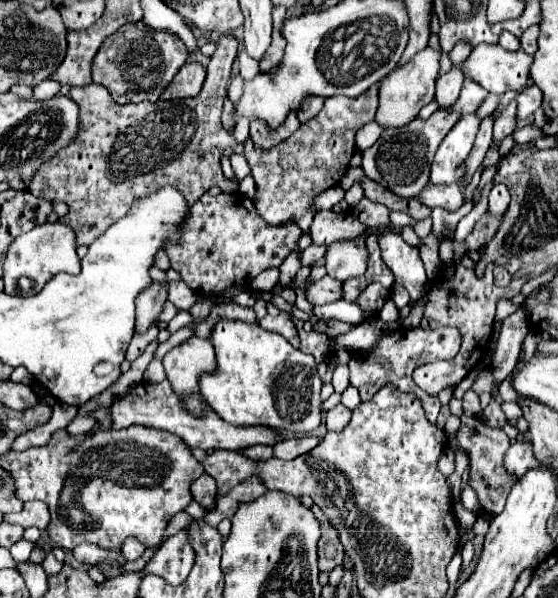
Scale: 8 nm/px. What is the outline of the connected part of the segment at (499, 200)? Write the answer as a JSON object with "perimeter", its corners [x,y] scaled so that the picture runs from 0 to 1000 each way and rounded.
{"perimeter":[[[894,306],[882,313],[878,326],[875,326],[875,353],[885,363],[896,363],[914,339],[914,323],[901,306]]]}

